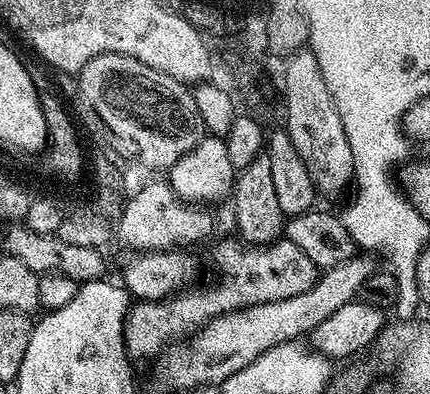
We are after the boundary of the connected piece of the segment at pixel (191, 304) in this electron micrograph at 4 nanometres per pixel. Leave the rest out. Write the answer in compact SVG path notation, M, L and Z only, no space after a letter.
M232 238L225 239L215 250L219 279L212 286L195 284L169 298L156 302L139 300L132 305L123 325L128 357L132 360L154 359L167 349L172 340L186 339L222 314L244 310L247 306L269 304L273 300L289 300L289 296L301 296L301 292L309 292L319 279L320 267L315 266L313 260L297 248L297 244L280 240L257 246Z

